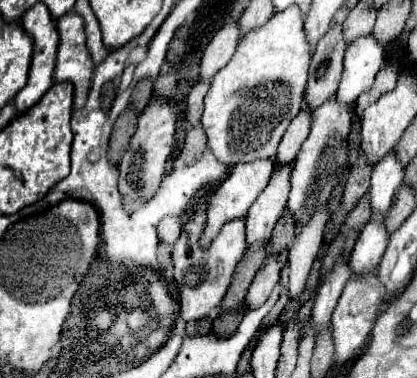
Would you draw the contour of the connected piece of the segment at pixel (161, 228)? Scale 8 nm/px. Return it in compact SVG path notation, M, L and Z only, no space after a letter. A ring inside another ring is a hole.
M174 216L164 218L158 226L158 237L173 246L177 242L182 229L182 222Z

